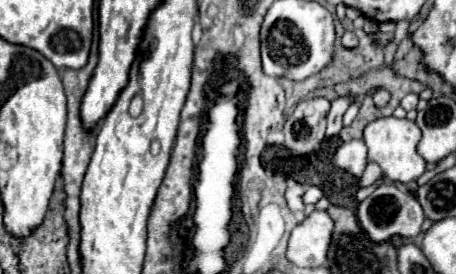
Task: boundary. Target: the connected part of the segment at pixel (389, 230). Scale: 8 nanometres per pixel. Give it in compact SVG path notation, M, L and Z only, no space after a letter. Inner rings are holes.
M382 184L380 188L376 188L366 200L360 202L356 216L358 216L364 232L368 232L370 240L374 240L374 242L384 242L392 236L414 238L422 232L422 222L424 222L424 212L422 212L422 206L418 204L418 200L412 194L398 190L394 184Z

